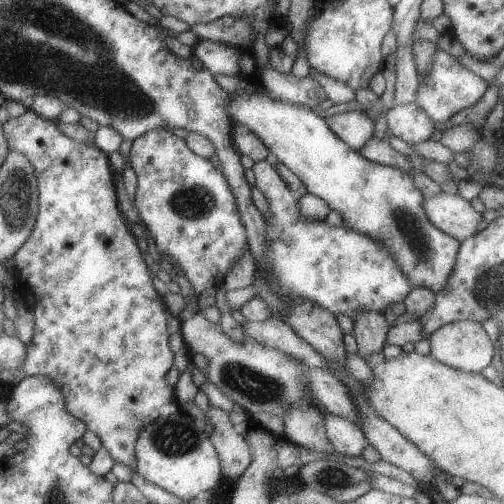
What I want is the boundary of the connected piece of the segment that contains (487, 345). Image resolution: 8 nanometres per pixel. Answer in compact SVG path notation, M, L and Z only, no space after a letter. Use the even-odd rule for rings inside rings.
M455 321L429 338L431 356L441 364L458 371L480 373L494 356L494 343L480 323Z

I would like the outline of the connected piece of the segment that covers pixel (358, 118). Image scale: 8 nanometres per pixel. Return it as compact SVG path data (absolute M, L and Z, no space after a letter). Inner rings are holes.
M360 109L330 116L326 124L349 148L360 151L372 138L375 122Z

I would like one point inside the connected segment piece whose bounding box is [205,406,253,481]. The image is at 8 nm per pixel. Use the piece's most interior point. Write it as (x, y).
(236, 455)

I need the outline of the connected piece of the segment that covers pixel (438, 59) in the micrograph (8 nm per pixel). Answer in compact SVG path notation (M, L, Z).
M438 49L431 61L431 68L423 76L423 81L419 78L414 103L422 108L434 123L444 123L460 111L476 105L488 87L489 84L484 78L465 68L457 58Z

